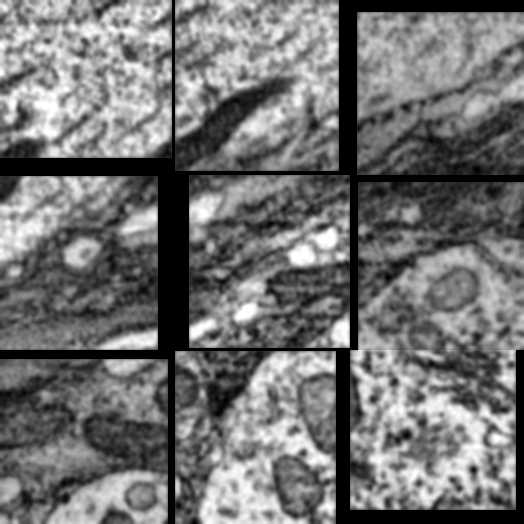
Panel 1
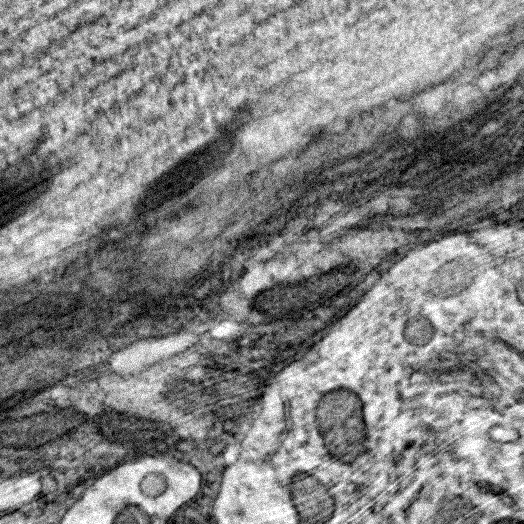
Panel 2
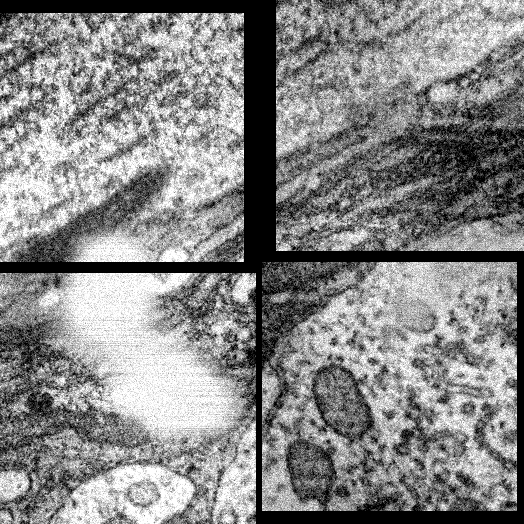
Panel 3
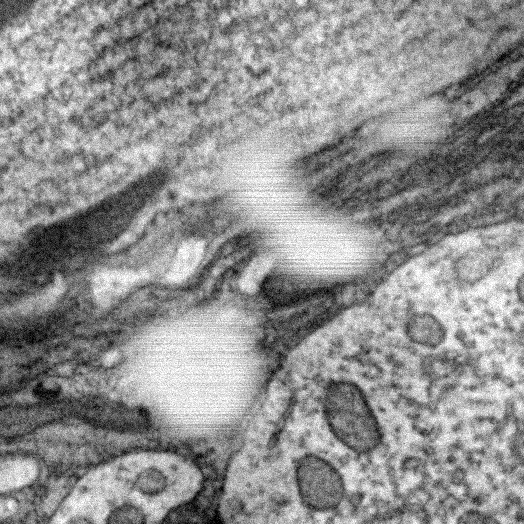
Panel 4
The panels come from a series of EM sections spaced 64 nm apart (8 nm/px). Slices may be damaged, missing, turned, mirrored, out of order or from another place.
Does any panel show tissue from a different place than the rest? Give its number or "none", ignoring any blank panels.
none

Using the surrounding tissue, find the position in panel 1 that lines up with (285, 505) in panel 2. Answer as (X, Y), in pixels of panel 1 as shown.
(272, 492)

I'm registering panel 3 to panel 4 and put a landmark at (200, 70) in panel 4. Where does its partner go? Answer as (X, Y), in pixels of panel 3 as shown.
(181, 83)

